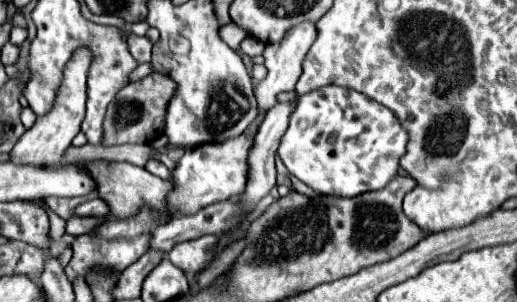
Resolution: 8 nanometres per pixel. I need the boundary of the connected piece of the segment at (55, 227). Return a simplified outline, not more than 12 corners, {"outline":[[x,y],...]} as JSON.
{"outline":[[44,205],[50,220],[49,237],[58,241],[66,221]]}

